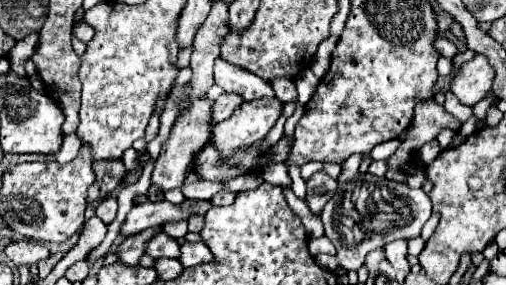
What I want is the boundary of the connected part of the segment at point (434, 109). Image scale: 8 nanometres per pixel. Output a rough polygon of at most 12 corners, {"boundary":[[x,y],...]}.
{"boundary":[[418,103],[410,139],[388,159],[396,169],[442,129],[460,131],[462,123],[436,105]]}

